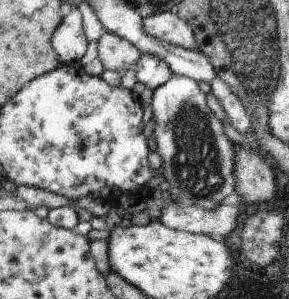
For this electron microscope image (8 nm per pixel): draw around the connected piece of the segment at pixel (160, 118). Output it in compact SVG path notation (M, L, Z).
M173 75L168 83L153 91L151 105L155 127L152 137L157 145L155 151L162 158L162 175L166 179L164 187L170 192L172 203L176 203L178 207L198 205L200 209L216 209L236 189L236 153L233 143L224 133L223 123L211 111L206 101L206 94L200 90L197 81L186 76Z

